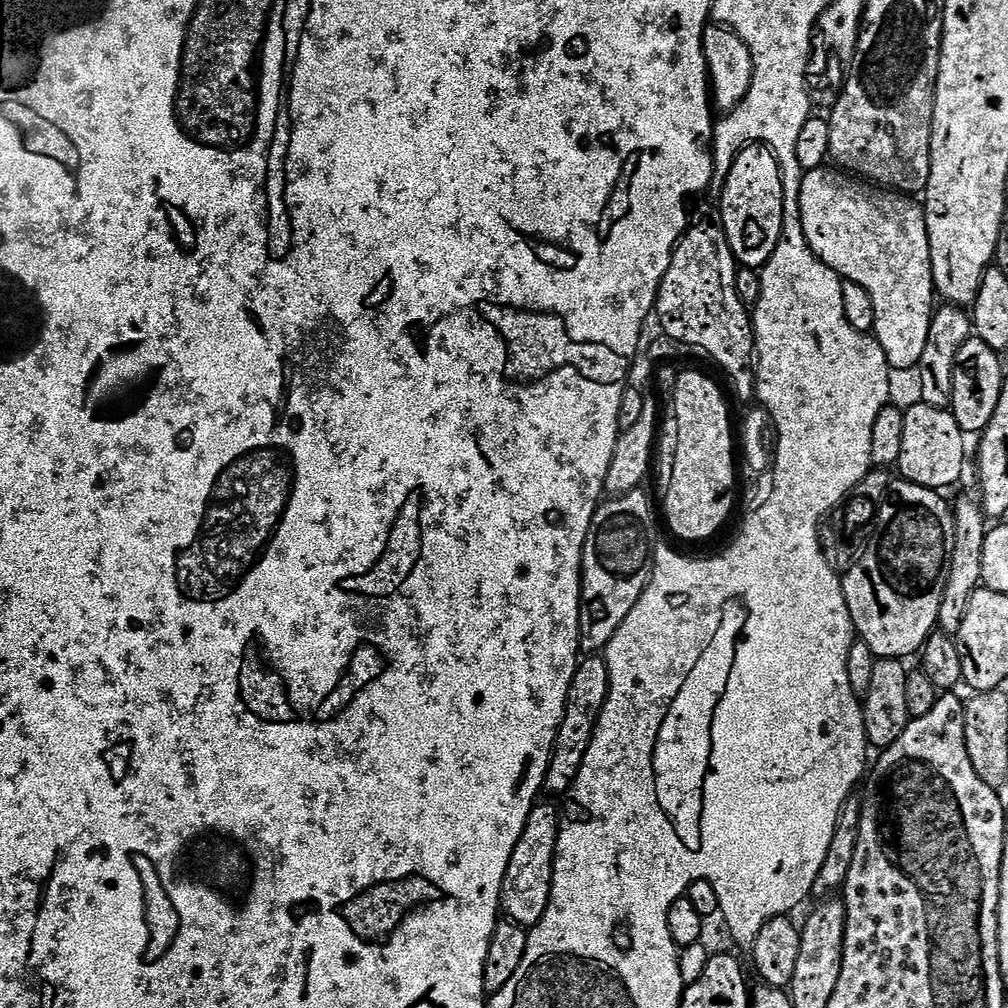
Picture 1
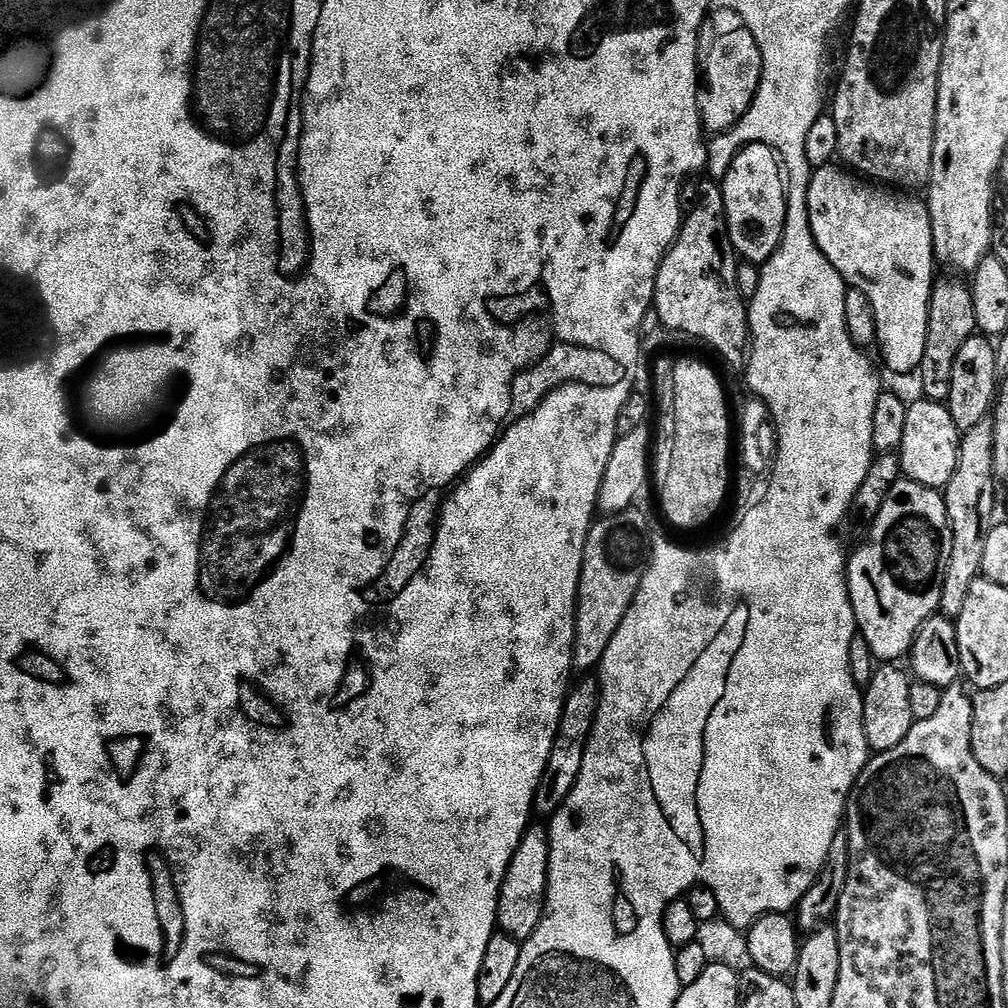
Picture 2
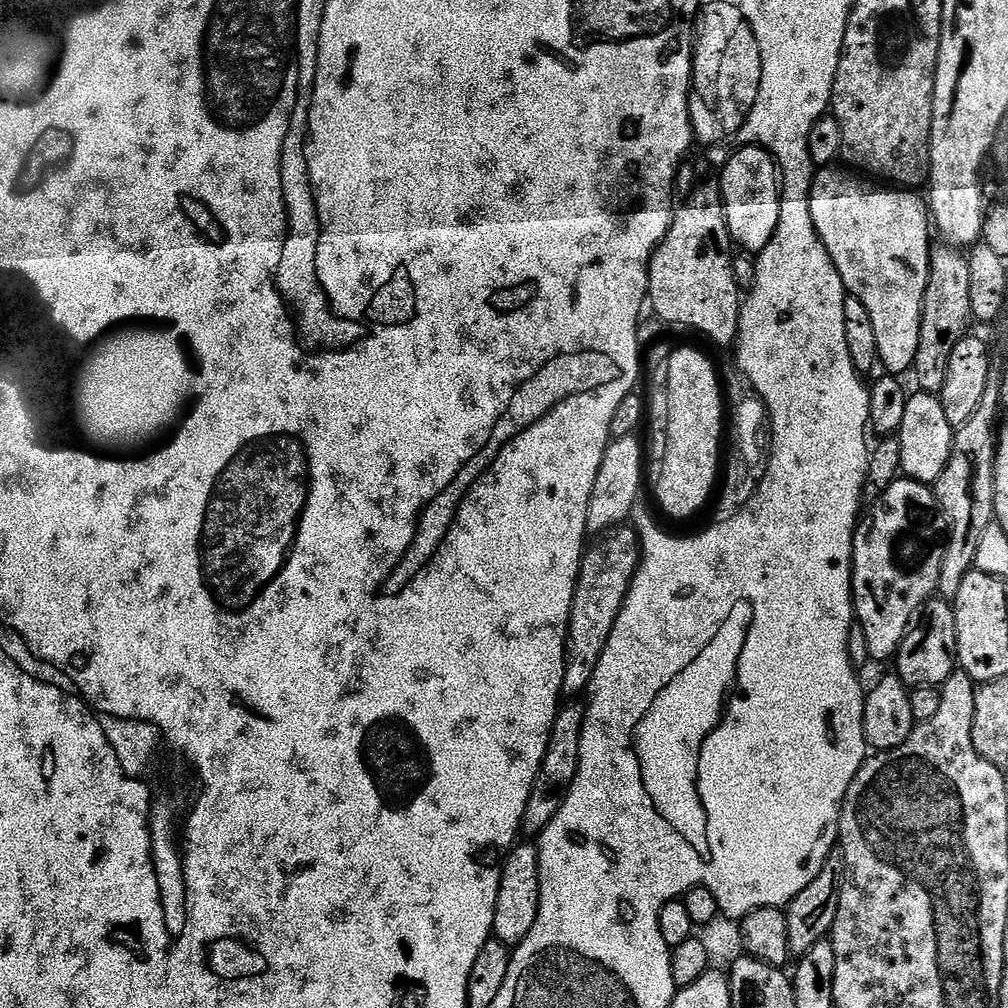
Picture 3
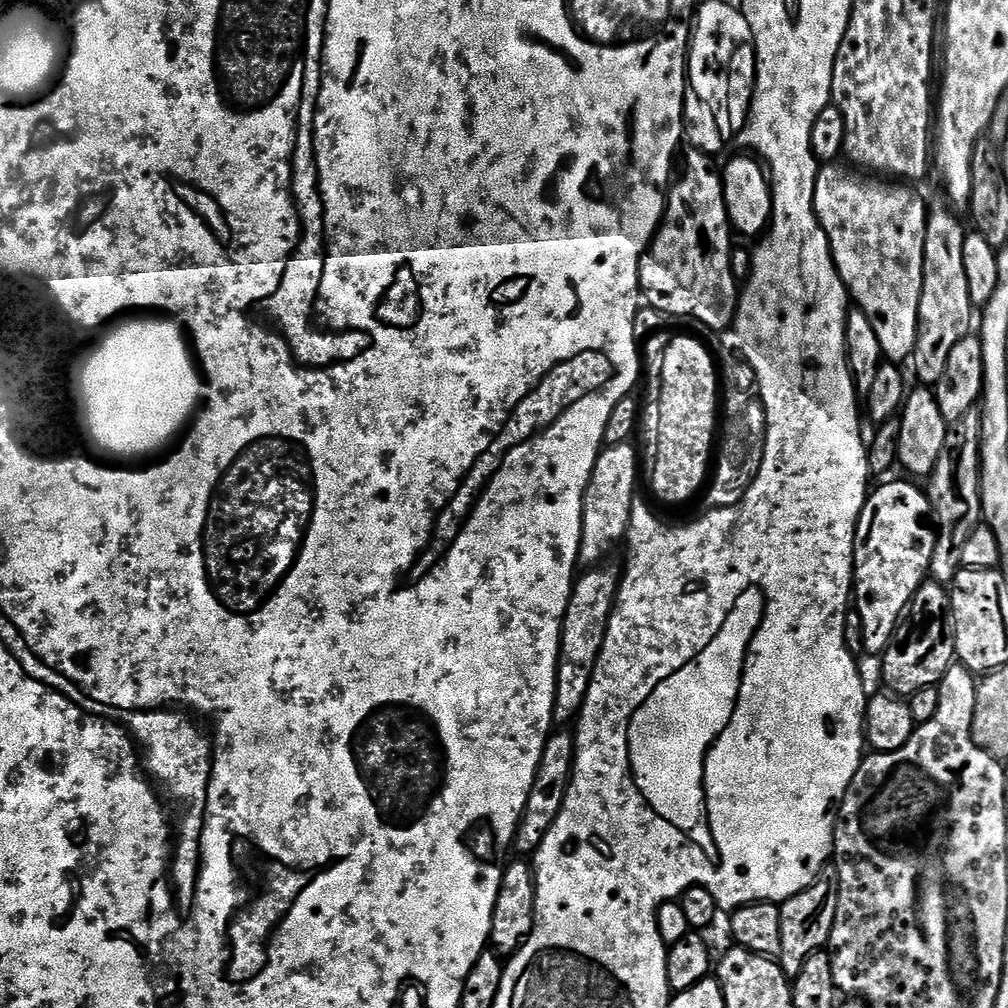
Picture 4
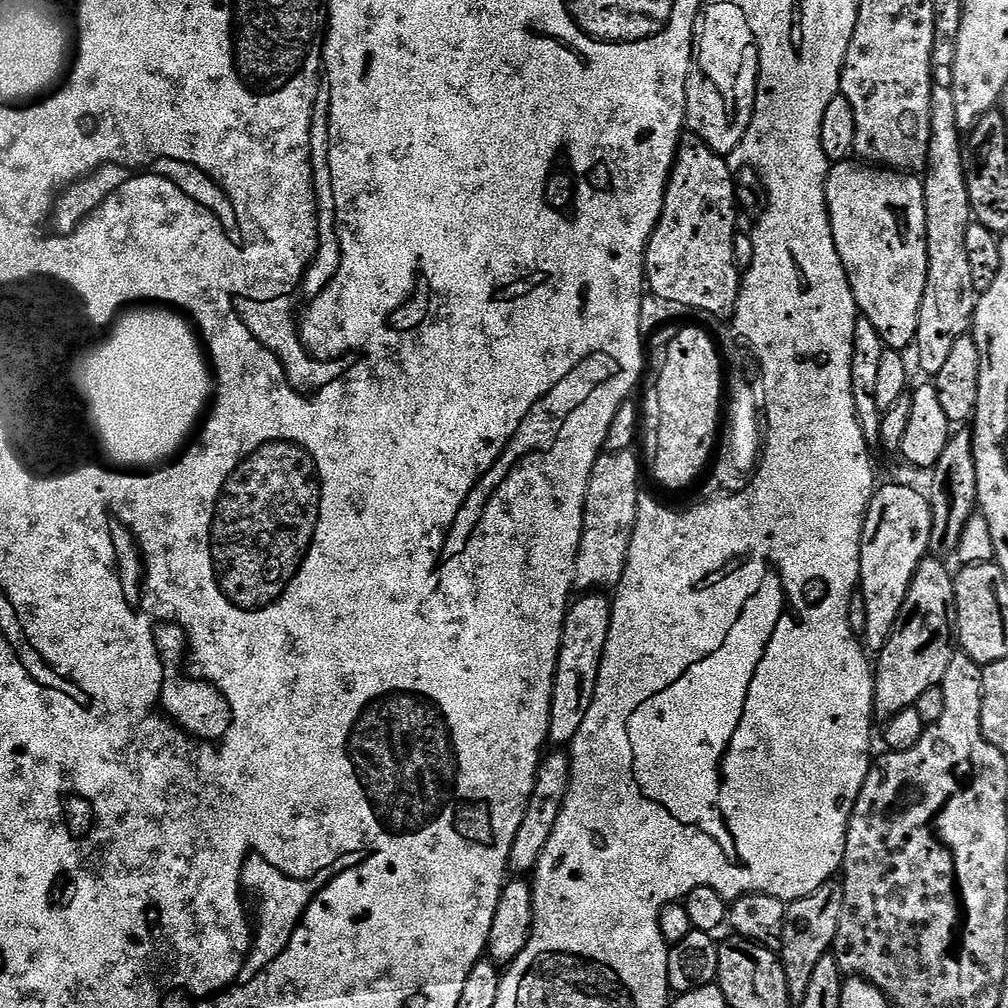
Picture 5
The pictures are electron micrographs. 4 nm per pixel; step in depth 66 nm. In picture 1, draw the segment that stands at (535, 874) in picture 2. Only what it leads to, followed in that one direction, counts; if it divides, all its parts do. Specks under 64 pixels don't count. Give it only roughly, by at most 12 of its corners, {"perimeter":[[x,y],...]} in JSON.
{"perimeter":[[538,802],[510,854],[503,915],[531,930],[546,914],[560,812]]}

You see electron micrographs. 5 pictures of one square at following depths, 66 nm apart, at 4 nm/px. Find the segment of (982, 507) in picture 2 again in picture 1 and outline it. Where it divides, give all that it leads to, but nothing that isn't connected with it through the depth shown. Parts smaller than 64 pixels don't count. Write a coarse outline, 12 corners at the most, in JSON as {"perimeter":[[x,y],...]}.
{"perimeter":[[968,496],[952,508],[939,631],[955,634],[981,587],[990,520]]}

